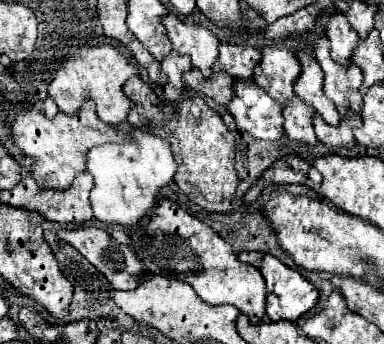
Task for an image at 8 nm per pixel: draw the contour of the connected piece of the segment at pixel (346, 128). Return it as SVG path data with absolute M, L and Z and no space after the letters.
M314 114L314 130L320 142L330 144L330 146L354 146L356 138L352 134L354 124L362 124L360 118L354 118L354 114L346 114L346 118L340 118L338 126L326 126L326 122L322 122L320 114Z

